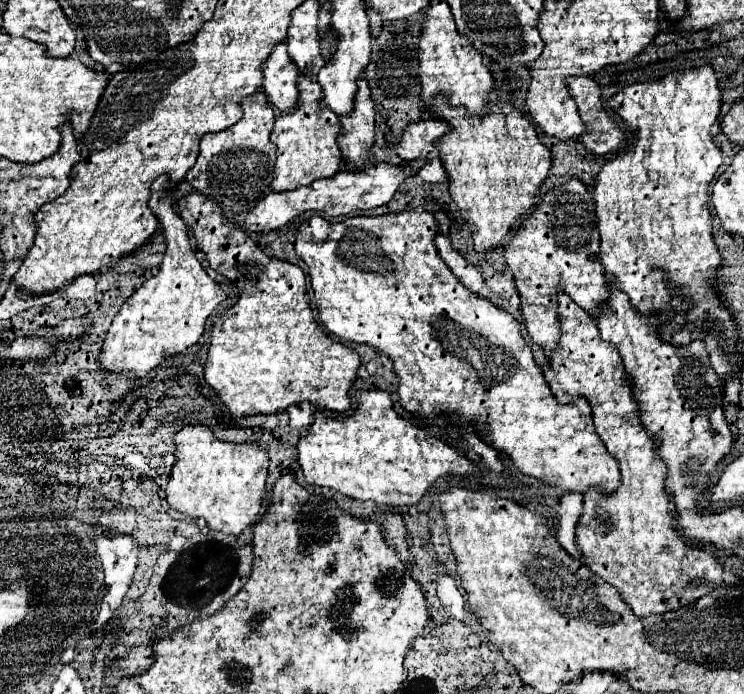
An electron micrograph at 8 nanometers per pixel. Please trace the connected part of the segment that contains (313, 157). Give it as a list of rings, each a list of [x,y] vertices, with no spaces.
[[[300,75],[298,77],[298,89],[300,89],[300,101],[298,107],[290,113],[284,113],[280,117],[276,117],[276,125],[274,131],[270,135],[270,141],[276,145],[276,165],[274,165],[274,181],[272,181],[272,189],[274,191],[290,191],[290,189],[298,189],[304,185],[314,183],[316,179],[324,179],[324,177],[332,177],[334,173],[340,171],[340,147],[338,147],[338,135],[342,133],[342,125],[338,115],[334,115],[328,109],[320,109],[316,107],[320,97],[322,97],[322,87]]]

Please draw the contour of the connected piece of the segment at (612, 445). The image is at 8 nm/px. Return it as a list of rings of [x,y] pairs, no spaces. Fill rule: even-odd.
[[[562,291],[558,295],[558,317],[560,317],[562,337],[560,337],[558,349],[552,351],[550,355],[550,367],[554,371],[554,381],[550,381],[550,389],[554,397],[558,399],[558,403],[562,405],[572,403],[580,397],[584,397],[590,403],[594,427],[598,435],[602,437],[608,453],[616,457],[620,465],[620,487],[614,493],[594,491],[592,487],[586,493],[582,493],[584,509],[578,519],[576,541],[582,549],[584,563],[596,575],[600,575],[606,583],[614,585],[620,591],[620,597],[630,605],[630,609],[638,617],[676,611],[684,605],[690,605],[702,595],[722,585],[724,567],[710,551],[698,545],[686,543],[674,529],[674,517],[672,517],[672,507],[670,507],[672,499],[664,487],[666,467],[664,467],[664,461],[656,453],[656,441],[646,433],[644,425],[640,423],[640,403],[636,403],[634,387],[632,387],[628,373],[624,371],[618,349],[600,337],[596,319],[590,317],[582,307],[578,307]]]

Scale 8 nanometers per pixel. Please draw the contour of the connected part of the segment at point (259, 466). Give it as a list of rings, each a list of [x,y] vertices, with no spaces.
[[[204,425],[184,427],[176,433],[176,463],[172,467],[166,499],[168,503],[192,517],[206,519],[210,531],[240,535],[262,513],[268,475],[268,453],[254,443],[218,441]]]

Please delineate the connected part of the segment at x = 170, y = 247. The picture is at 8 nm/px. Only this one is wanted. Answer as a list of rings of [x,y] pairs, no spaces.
[[[160,175],[152,183],[150,207],[164,227],[166,253],[156,275],[142,283],[130,299],[124,301],[118,315],[114,317],[102,351],[100,351],[100,369],[108,373],[122,373],[128,377],[144,377],[160,363],[176,357],[188,347],[196,345],[202,337],[204,323],[218,303],[226,299],[222,287],[208,277],[200,261],[194,257],[196,251],[190,245],[188,227],[174,211],[174,189],[168,175]]]

